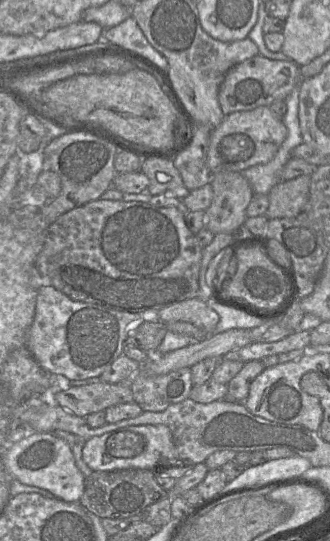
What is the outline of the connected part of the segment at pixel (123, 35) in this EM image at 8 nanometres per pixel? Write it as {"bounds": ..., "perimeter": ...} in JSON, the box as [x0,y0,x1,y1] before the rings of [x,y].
{"bounds":[103,17,168,71],"perimeter":[[[129,17],[117,26],[105,29],[103,39],[115,46],[132,50],[144,56],[163,71],[168,69],[167,59],[149,43],[133,17]]]}

